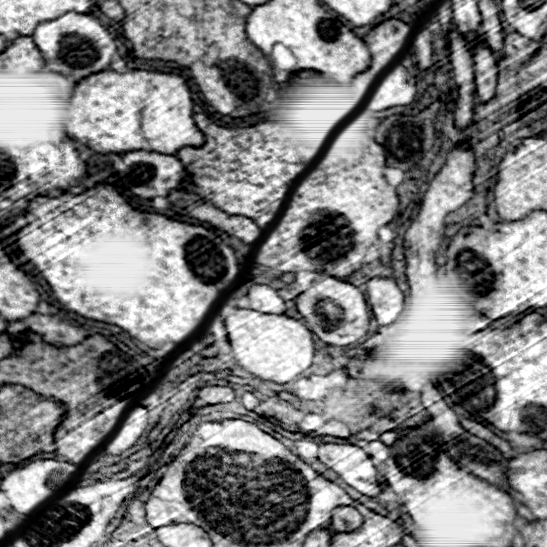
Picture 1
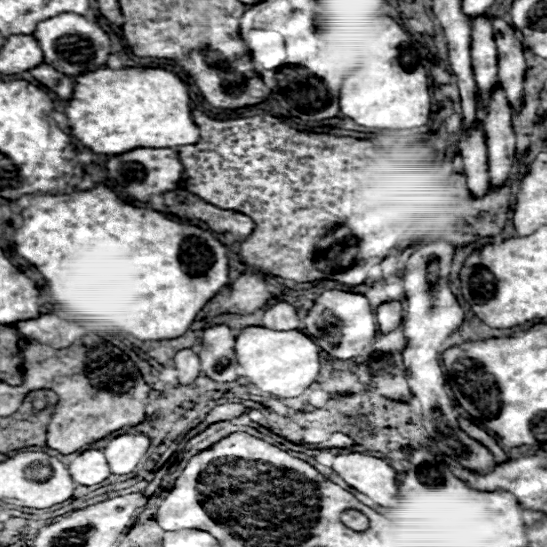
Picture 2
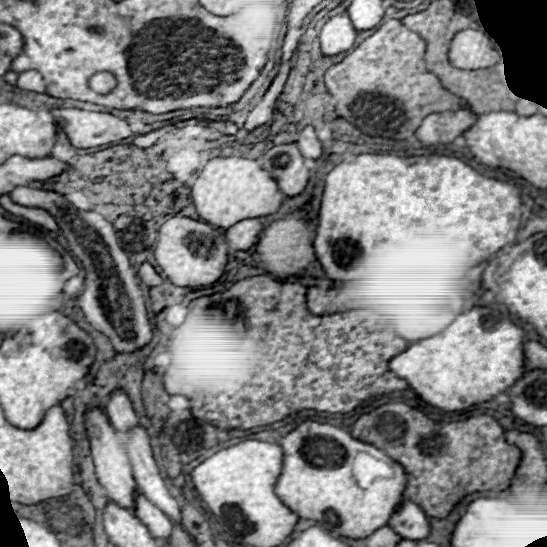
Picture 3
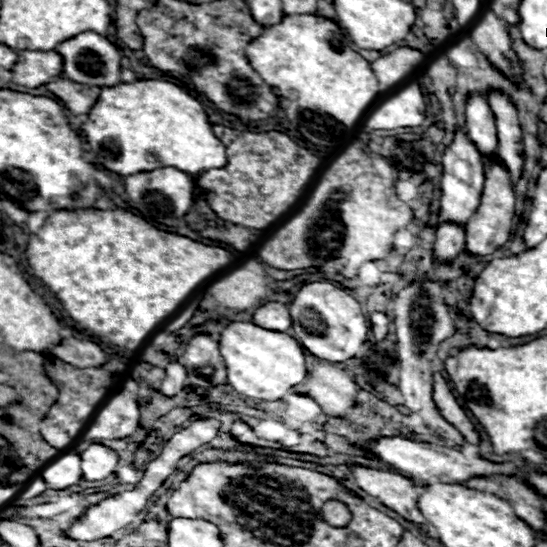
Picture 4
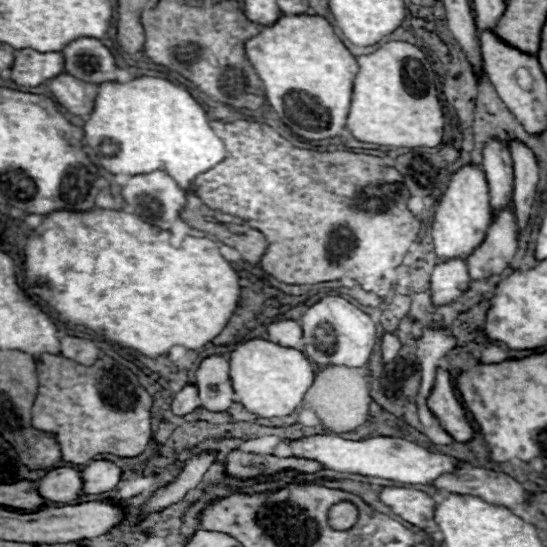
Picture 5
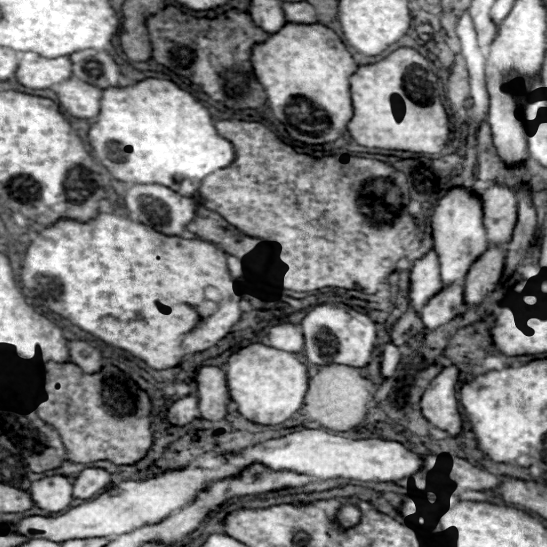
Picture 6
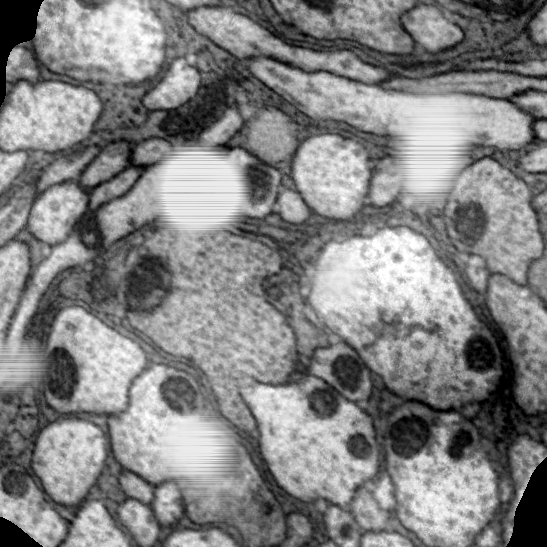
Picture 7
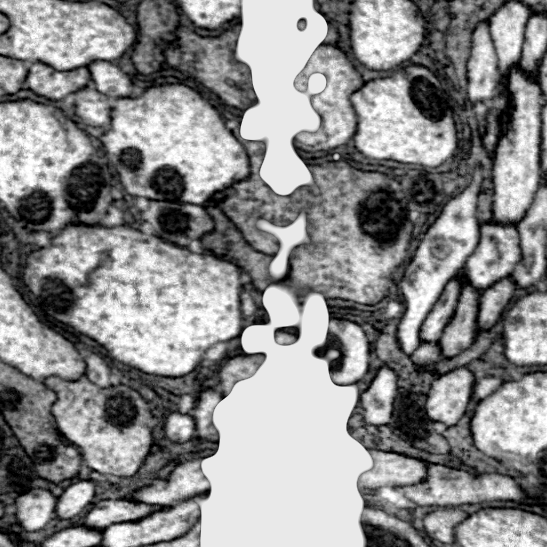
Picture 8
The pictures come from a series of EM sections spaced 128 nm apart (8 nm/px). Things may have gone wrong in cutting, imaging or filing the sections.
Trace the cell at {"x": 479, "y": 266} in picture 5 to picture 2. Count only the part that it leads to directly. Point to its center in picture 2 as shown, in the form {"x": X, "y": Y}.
{"x": 500, "y": 139}

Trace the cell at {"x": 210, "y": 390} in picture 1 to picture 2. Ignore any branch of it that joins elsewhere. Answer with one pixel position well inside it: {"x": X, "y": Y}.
{"x": 222, "y": 412}

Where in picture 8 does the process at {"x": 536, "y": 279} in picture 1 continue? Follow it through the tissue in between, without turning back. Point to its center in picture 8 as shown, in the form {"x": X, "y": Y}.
{"x": 543, "y": 327}

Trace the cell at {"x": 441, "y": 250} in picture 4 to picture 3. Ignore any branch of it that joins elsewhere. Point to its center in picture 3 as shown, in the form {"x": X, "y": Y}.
{"x": 122, "y": 417}

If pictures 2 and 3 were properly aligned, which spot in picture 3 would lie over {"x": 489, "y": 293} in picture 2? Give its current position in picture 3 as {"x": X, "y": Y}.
{"x": 69, "y": 345}

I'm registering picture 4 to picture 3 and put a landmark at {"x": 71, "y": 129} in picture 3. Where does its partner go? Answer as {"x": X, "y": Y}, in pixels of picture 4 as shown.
{"x": 392, "y": 484}

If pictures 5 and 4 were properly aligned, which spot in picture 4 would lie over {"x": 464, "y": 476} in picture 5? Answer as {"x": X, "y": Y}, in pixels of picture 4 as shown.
{"x": 459, "y": 472}

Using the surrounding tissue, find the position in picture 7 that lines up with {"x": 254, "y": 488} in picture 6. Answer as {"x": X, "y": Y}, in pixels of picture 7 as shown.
{"x": 384, "y": 88}

